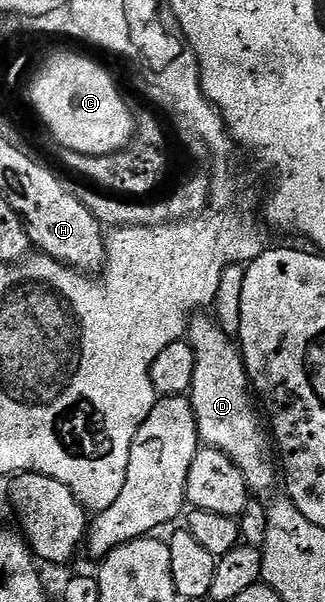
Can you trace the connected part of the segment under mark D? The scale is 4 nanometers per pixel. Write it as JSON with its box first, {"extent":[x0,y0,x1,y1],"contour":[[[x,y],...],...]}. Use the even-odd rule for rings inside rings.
{"extent":[186,314,278,494],"contour":[[[208,314],[197,315],[186,333],[196,355],[190,399],[197,420],[197,434],[207,447],[216,448],[235,462],[244,475],[249,493],[264,494],[260,492],[268,492],[278,484],[273,441],[262,423],[237,341],[227,336],[211,315],[204,315]]]}

